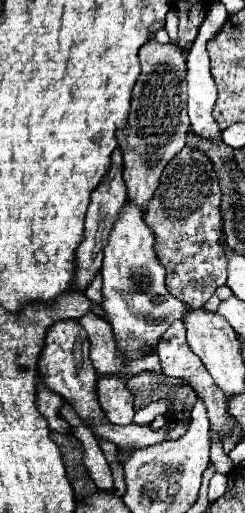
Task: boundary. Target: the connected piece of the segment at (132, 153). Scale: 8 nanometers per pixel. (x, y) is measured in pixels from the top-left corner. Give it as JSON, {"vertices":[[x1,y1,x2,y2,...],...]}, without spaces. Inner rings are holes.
{"vertices":[[152,39,142,45,138,57,142,73,134,85,128,125,126,129,118,131,116,137,124,155,124,183,128,189,128,201,144,213,166,163,186,145,190,121,186,113,186,57,182,49,176,43,160,45]]}

